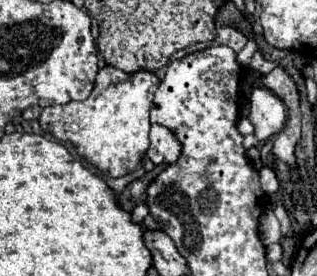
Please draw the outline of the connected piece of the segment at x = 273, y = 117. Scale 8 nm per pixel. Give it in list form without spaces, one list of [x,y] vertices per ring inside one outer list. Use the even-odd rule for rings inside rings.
[[[257,87],[257,89],[253,89],[253,93],[249,97],[249,105],[251,107],[249,107],[247,119],[253,123],[253,127],[255,127],[253,135],[259,141],[265,141],[281,131],[281,127],[285,125],[285,119],[287,119],[287,111],[285,111],[285,105],[281,103],[281,99],[277,99],[277,95],[273,95],[265,87]]]

